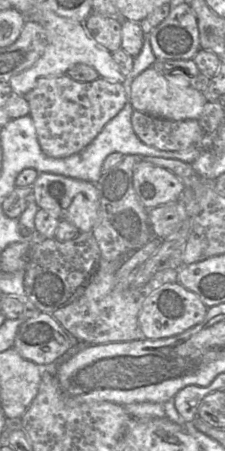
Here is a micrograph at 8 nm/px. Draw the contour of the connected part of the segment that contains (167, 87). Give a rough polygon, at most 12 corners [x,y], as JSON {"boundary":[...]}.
{"boundary":[[152,67],[132,81],[134,110],[175,121],[198,120],[202,92]]}

